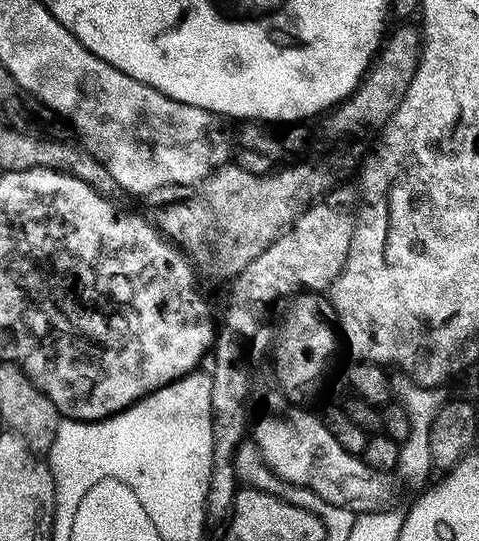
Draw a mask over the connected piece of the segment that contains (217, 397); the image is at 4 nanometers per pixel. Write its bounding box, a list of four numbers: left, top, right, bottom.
[206,332,250,519]

